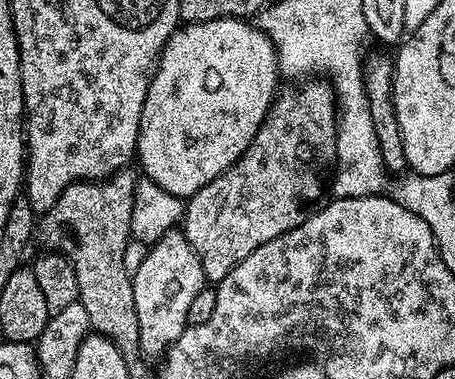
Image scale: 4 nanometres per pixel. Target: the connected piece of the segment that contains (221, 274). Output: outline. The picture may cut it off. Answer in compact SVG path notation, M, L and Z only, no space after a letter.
M310 78L299 84L302 84L299 88L283 87L281 91L277 93L274 104L268 110L268 114L264 118L260 130L256 130L256 138L252 138L248 150L244 150L242 157L228 170L224 170L224 174L212 178L212 182L208 182L208 186L196 190L196 194L185 201L184 215L180 228L181 231L186 233L192 250L196 250L196 258L200 258L207 281L217 282L224 279L240 262L244 262L244 258L248 258L248 254L252 254L252 250L260 250L260 246L264 246L264 242L272 242L272 238L280 238L280 234L284 234L288 230L292 230L296 226L303 224L310 216L315 205L319 203L318 175L320 175L325 168L327 171L335 161L336 134L338 133L338 102L334 95L334 87L330 85L329 80L325 78Z

